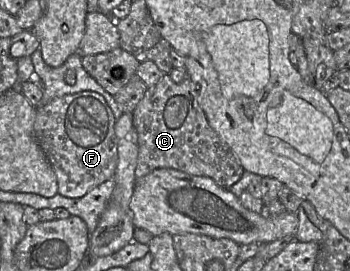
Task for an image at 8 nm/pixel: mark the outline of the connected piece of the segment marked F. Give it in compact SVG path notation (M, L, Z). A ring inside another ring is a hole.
M93 91L56 97L47 105L36 108L35 137L56 173L59 194L69 198L81 198L92 188L114 177L118 162L115 123L116 118L104 97Z

